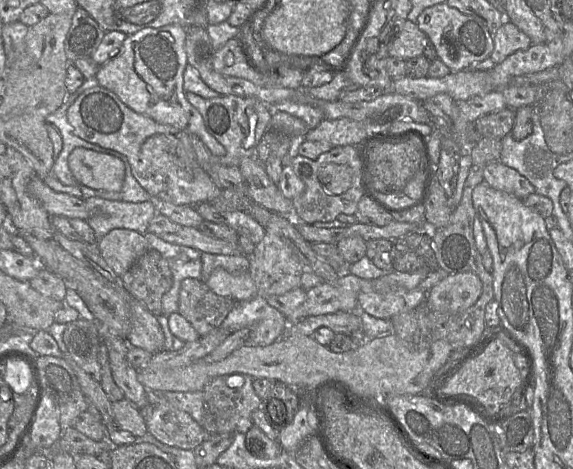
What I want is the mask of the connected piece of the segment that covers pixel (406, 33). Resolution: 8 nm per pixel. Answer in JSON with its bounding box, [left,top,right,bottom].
[387,20,427,60]

